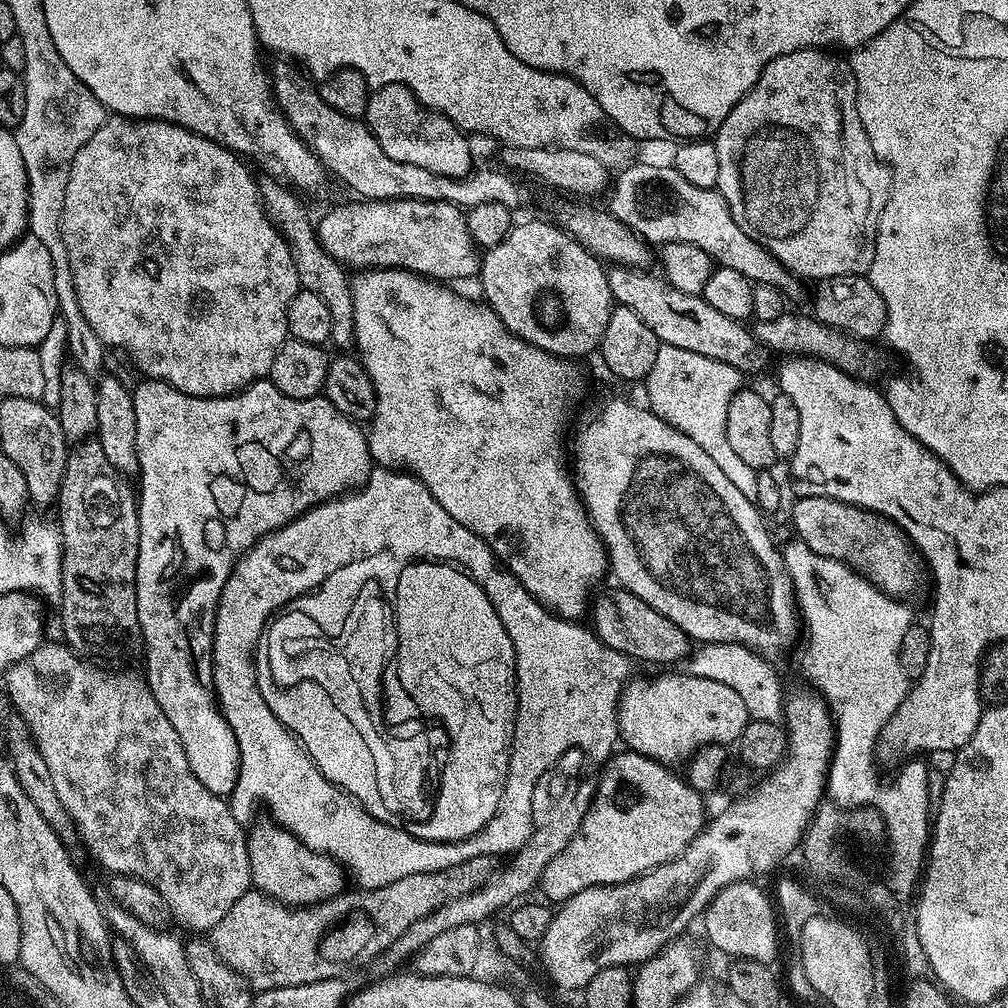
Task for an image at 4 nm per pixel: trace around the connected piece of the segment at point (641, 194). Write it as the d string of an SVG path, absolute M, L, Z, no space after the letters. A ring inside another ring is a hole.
M632 164L611 185L612 197L606 203L607 211L618 218L649 245L659 246L670 242L690 242L698 250L706 250L719 267L738 270L753 285L769 284L779 288L785 297L792 298L800 292L801 281L787 272L781 264L734 218L728 203L715 188L690 186L678 170L664 164Z

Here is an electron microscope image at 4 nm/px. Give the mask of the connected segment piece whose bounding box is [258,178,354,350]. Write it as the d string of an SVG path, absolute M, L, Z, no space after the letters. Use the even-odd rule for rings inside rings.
M264 178L264 181L263 179L259 181L258 187L260 189L260 203L264 206L268 221L280 231L284 241L288 244L290 254L294 258L294 270L298 274L301 289L310 294L318 294L318 298L322 298L322 302L326 302L326 307L330 309L331 343L337 344L340 350L351 349L354 344L352 335L354 330L354 300L349 273L337 264L336 260L330 258L328 252L321 247L320 240L316 237L314 220L308 217L303 202L296 197L299 195L289 185L275 178Z

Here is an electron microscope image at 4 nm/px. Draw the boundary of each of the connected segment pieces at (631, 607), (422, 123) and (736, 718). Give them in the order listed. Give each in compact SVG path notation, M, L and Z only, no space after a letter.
M623 590L616 592L597 591L590 600L591 631L610 650L621 652L633 662L645 660L648 664L676 664L687 661L694 644L688 635L670 618L658 614L652 606L639 600L634 594Z
M405 84L375 89L368 97L363 119L368 131L375 134L378 146L386 150L386 158L394 158L394 162L410 162L410 166L422 166L422 170L443 176L467 176L473 171L469 137L450 118L421 104Z
M681 674L681 676L656 676L653 680L636 680L625 687L620 695L620 705L616 711L616 721L620 727L620 740L631 751L648 756L660 764L677 766L687 756L695 754L699 748L707 749L714 744L731 745L746 730L750 719L746 710L746 702L730 686L722 682L710 682L706 678L698 678Z

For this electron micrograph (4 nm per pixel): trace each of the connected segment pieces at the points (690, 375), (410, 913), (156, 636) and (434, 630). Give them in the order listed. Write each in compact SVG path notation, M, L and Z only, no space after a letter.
M661 344L646 381L646 404L654 415L674 426L674 430L698 442L698 446L710 454L718 470L722 470L722 474L726 474L726 478L730 478L730 482L746 498L755 501L758 494L757 469L738 458L736 451L730 447L730 438L726 438L726 410L730 410L734 394L742 387L740 380L742 373L718 358L706 358L706 354L694 354L694 350Z
M479 856L458 862L458 866L450 866L444 872L408 874L406 878L398 878L398 882L390 882L381 888L356 892L345 890L331 900L303 908L290 908L286 904L279 904L277 900L271 900L262 891L250 890L242 894L242 898L238 898L238 902L226 910L226 918L222 918L222 922L212 928L210 943L222 962L233 968L257 993L282 986L335 980L348 974L344 972L350 971L356 963L371 965L418 918L426 918L426 914L446 906L446 902L454 902L454 898L462 898L464 894L478 890L497 871L497 857Z
M141 379L140 385L135 385L132 397L134 398L134 418L138 418L136 431L136 449L138 450L138 566L136 567L136 597L138 598L138 626L139 639L144 640L144 664L148 667L146 679L158 706L162 706L162 714L170 718L170 726L178 730L178 738L182 742L182 750L186 752L186 762L190 762L190 770L194 770L194 778L210 790L210 794L231 797L234 786L238 782L240 773L240 751L238 742L234 738L234 730L226 722L216 703L214 690L214 674L212 673L212 636L216 621L216 607L218 598L222 594L222 586L226 586L226 578L230 578L232 567L244 553L248 552L262 537L268 536L274 530L286 526L294 518L301 516L309 508L324 503L337 496L343 496L365 484L368 475L372 472L374 461L368 449L368 437L362 431L359 423L343 416L339 410L327 400L323 394L314 398L299 400L290 398L279 392L272 385L271 380L255 380L247 388L233 392L231 396L188 396L163 384L160 380Z
M418 560L408 562L401 567L398 574L398 586L394 593L394 619L396 621L396 650L400 655L400 676L404 676L404 684L408 684L408 692L428 708L428 712L436 712L436 716L444 716L444 721L440 724L448 724L452 728L452 737L447 743L452 748L448 752L448 761L444 764L444 769L440 772L440 781L438 781L439 795L434 801L431 801L430 808L432 813L428 816L425 824L411 825L410 831L414 838L425 840L426 842L442 842L443 844L453 844L459 840L470 838L478 834L494 818L498 806L502 802L502 794L506 786L508 777L508 759L512 749L512 735L516 729L516 655L514 646L510 642L510 634L506 634L506 626L502 626L502 618L498 618L494 606L490 606L490 598L474 582L467 572L461 572L454 564L445 564L435 560Z

